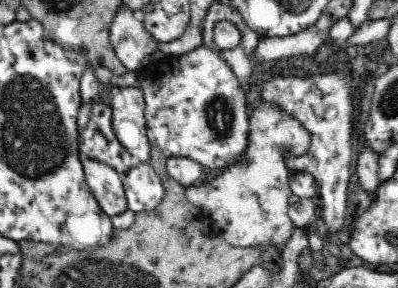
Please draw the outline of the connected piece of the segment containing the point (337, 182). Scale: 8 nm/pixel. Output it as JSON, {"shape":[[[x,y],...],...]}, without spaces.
{"shape":[[[344,72],[337,74],[313,75],[306,79],[276,77],[264,83],[262,101],[270,101],[282,107],[289,115],[301,122],[311,134],[311,145],[306,154],[289,156],[286,164],[292,173],[301,172],[313,175],[319,189],[317,201],[320,204],[320,216],[323,220],[322,237],[325,239],[339,236],[348,230],[347,189],[351,179],[351,161],[353,161],[353,99],[351,89],[355,83]]]}

